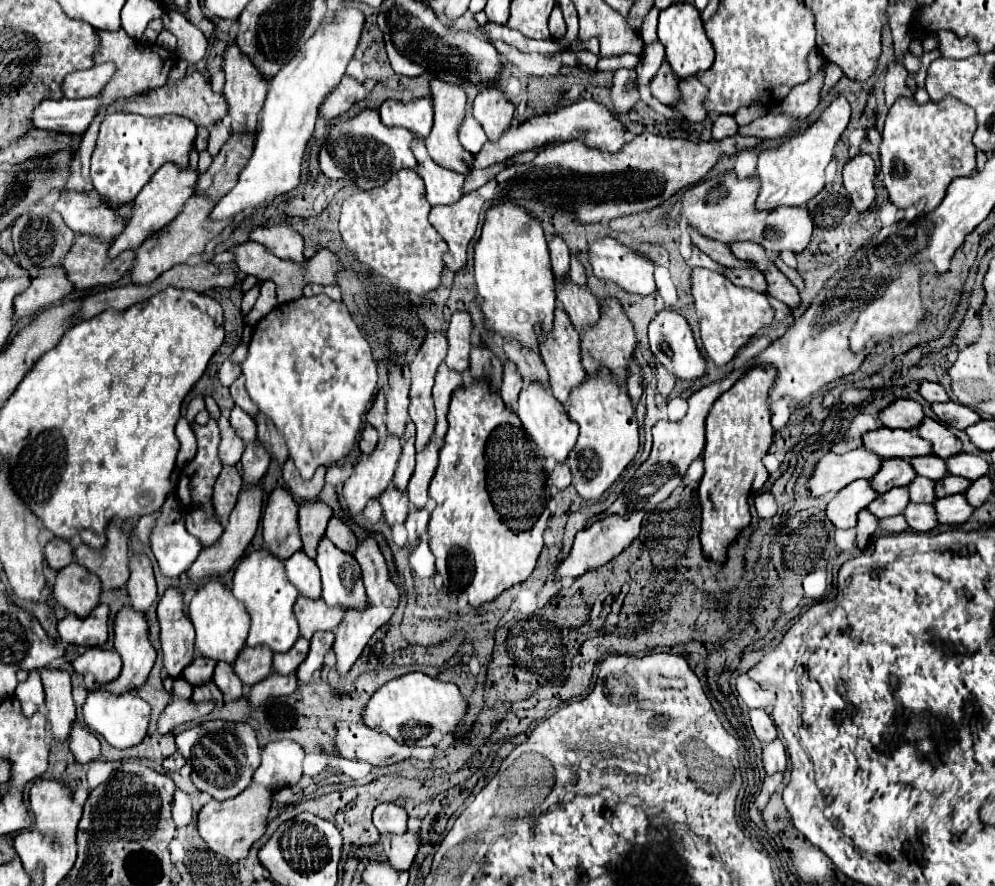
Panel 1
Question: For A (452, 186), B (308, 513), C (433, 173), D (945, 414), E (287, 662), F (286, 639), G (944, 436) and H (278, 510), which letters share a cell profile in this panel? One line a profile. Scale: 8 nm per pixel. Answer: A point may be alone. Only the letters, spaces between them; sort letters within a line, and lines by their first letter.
A C
B
D
E
F
G
H

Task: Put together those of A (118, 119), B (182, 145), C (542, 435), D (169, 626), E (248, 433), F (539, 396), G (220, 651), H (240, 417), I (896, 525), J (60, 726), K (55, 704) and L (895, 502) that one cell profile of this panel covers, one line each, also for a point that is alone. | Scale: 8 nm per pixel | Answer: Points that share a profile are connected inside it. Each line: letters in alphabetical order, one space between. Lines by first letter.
A B
C F
D
E H
G
I
J K
L

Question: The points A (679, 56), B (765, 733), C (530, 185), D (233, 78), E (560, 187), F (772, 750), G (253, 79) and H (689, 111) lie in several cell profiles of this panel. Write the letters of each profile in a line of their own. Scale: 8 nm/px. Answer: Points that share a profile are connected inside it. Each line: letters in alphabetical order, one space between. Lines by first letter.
A
B
C E
D G
F
H

